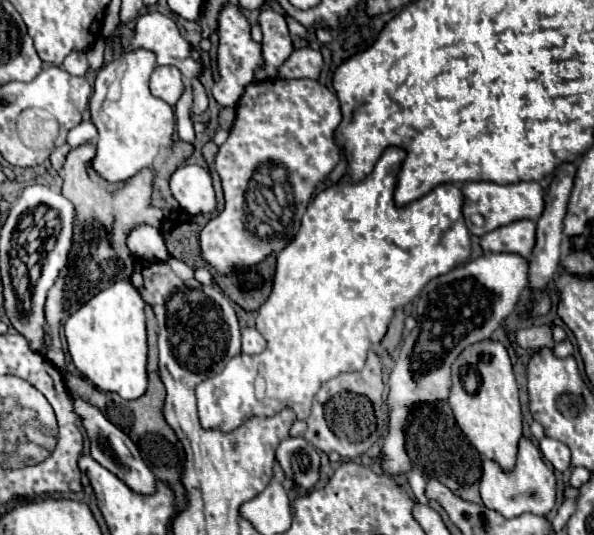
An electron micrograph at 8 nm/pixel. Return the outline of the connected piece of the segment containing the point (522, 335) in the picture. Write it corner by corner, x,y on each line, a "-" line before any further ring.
530,327
516,331
516,341
522,349
540,349
540,347
554,347
550,327

